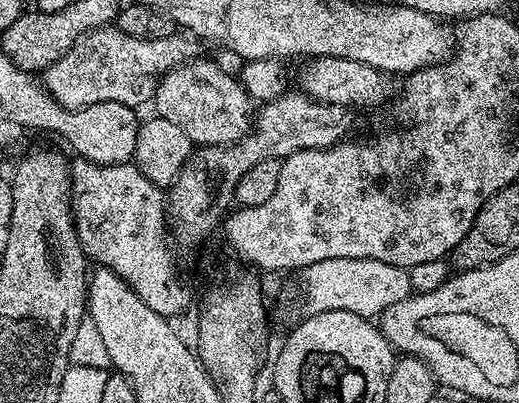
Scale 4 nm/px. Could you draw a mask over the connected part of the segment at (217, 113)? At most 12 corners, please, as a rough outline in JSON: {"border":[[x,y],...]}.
{"border":[[201,56],[158,81],[157,117],[198,148],[250,133],[241,81]]}

